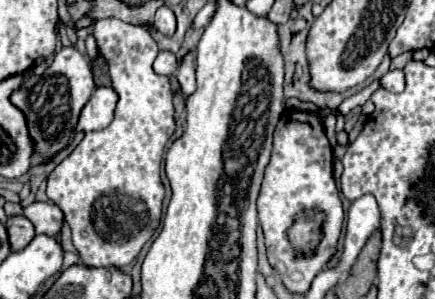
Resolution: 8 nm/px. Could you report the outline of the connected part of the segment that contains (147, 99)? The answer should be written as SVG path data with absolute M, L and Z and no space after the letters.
M106 18L96 22L94 38L98 42L100 54L106 58L112 88L118 94L114 120L104 130L84 134L82 142L74 148L74 152L50 172L46 194L64 212L64 220L72 230L72 242L86 266L122 268L140 254L142 246L152 238L154 230L160 224L164 200L164 186L160 182L160 162L168 140L176 130L172 90L168 76L158 76L152 70L152 62L158 56L158 46L146 26L134 26L118 18Z

